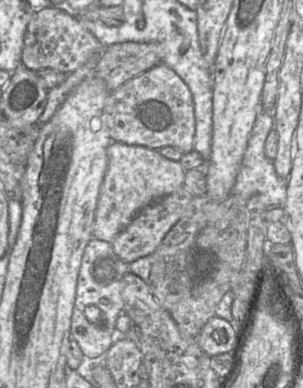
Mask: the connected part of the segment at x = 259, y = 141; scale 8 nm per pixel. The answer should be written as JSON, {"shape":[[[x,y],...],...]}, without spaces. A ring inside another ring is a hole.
{"shape":[[[260,110],[248,138],[247,147],[232,189],[232,195],[240,196],[245,200],[252,196],[259,196],[260,201],[266,207],[283,207],[286,200],[287,180],[276,173],[273,161],[268,159],[264,152],[265,140],[273,128],[273,112]]]}

